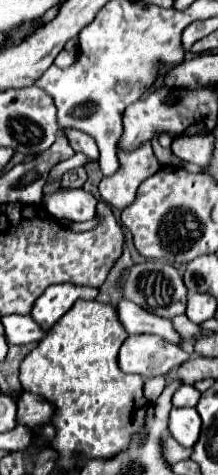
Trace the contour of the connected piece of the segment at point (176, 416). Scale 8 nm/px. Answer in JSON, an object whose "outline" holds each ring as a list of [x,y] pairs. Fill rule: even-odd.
{"outline":[[[173,408],[171,410],[169,432],[179,444],[193,448],[193,444],[199,438],[199,430],[201,430],[201,418],[195,408]]]}

